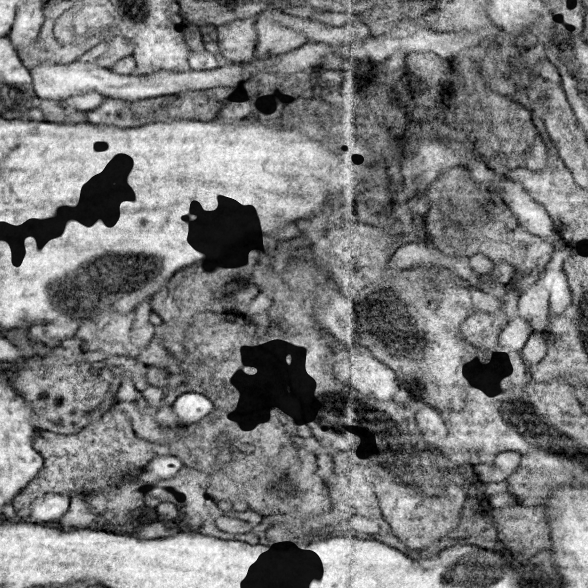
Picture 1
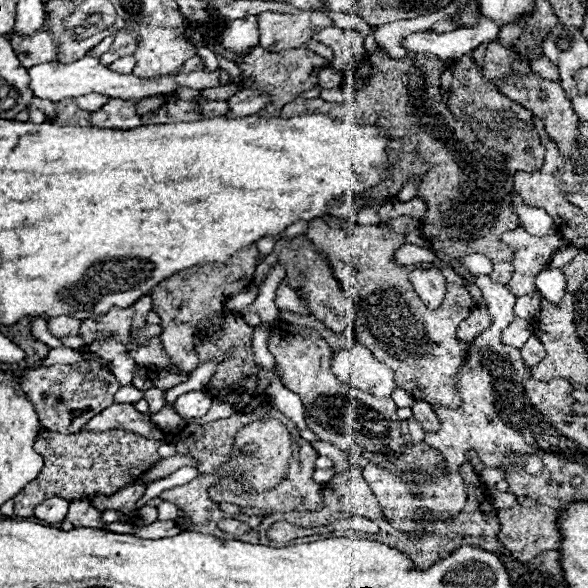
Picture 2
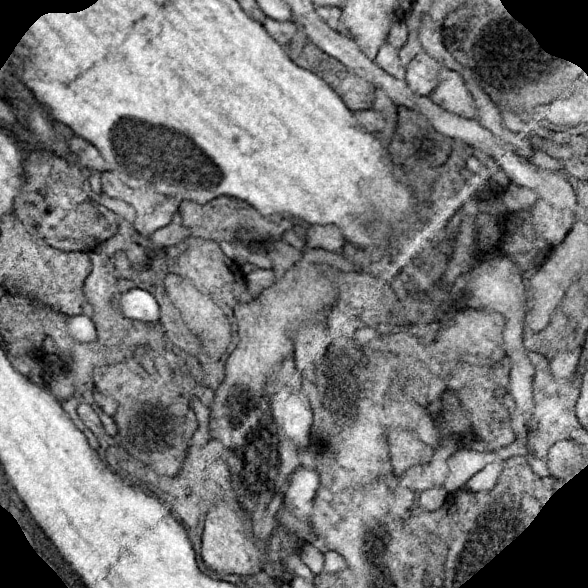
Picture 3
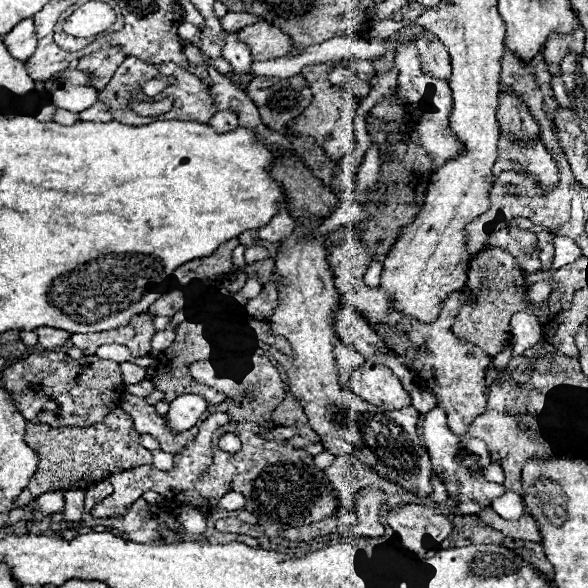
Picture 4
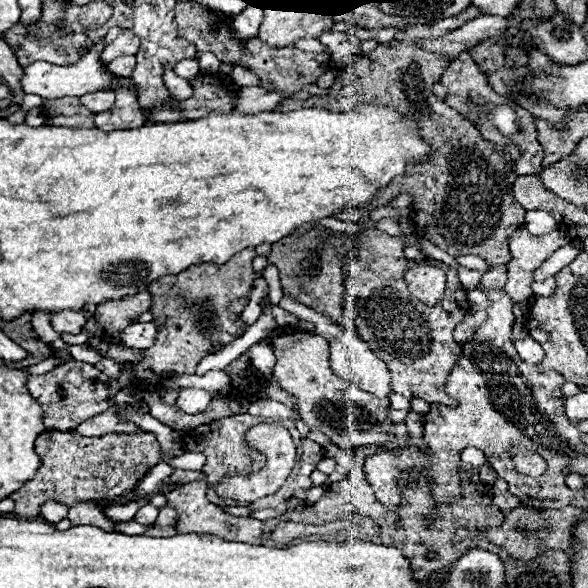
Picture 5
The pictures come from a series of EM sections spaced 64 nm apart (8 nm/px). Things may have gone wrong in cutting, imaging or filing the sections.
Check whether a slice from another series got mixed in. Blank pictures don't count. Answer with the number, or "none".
none

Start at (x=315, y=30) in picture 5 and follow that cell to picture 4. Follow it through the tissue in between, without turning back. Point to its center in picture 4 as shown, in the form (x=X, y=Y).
(x=267, y=43)

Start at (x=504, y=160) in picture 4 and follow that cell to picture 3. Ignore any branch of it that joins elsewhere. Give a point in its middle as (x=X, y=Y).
(x=561, y=346)

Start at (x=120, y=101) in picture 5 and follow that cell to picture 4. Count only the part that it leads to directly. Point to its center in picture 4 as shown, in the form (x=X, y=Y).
(x=100, y=113)

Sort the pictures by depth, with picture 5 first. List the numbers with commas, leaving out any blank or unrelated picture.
5, 2, 1, 3, 4

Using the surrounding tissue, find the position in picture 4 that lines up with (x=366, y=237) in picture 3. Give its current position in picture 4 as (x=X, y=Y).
(x=307, y=203)

